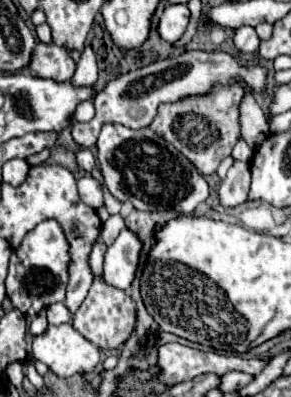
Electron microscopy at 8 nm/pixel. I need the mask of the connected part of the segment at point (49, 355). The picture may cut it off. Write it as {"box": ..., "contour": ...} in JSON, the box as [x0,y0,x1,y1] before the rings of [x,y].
{"box":[31,323,101,377],"contour":[[[73,323],[49,325],[43,335],[33,339],[31,351],[37,361],[43,361],[59,377],[91,373],[101,361],[99,349],[87,341]]]}

